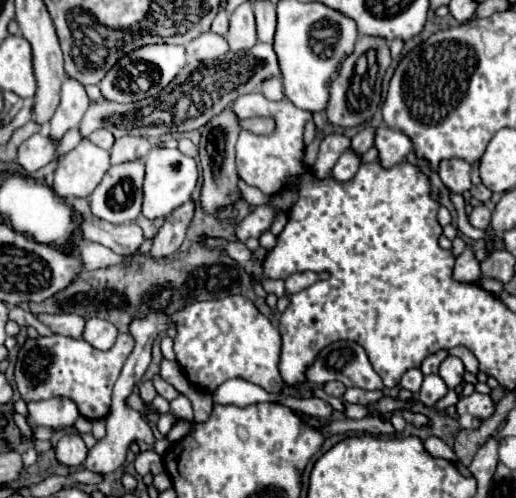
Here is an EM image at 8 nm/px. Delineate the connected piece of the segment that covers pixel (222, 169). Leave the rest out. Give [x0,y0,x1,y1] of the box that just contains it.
[199,108,273,212]

